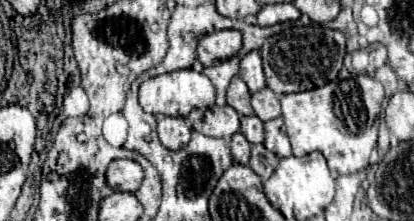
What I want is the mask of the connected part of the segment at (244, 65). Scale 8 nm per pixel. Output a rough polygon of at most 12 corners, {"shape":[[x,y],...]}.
{"shape":[[252,50],[240,62],[240,78],[252,94],[266,86],[262,60]]}

